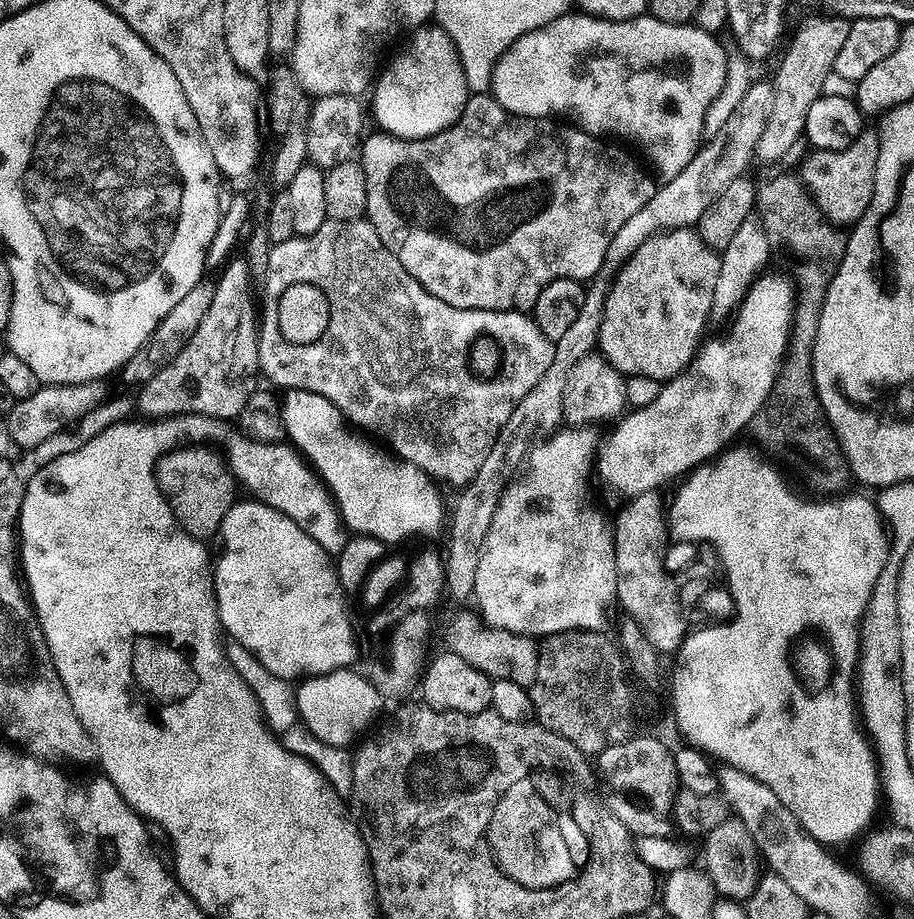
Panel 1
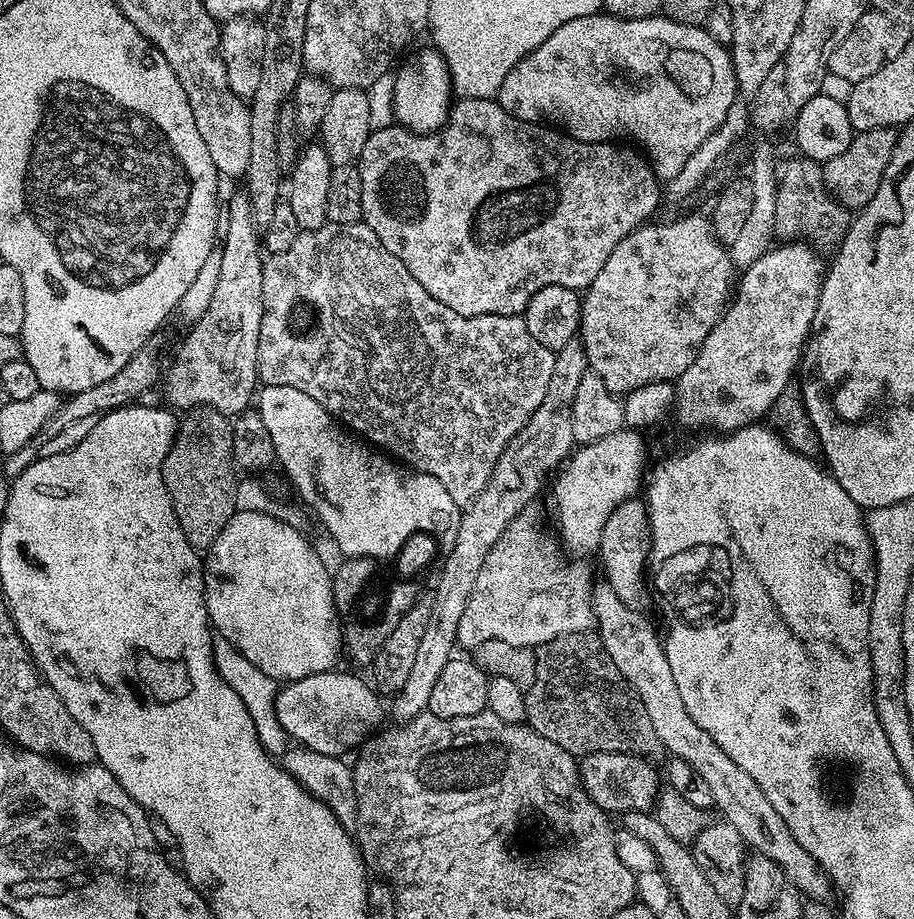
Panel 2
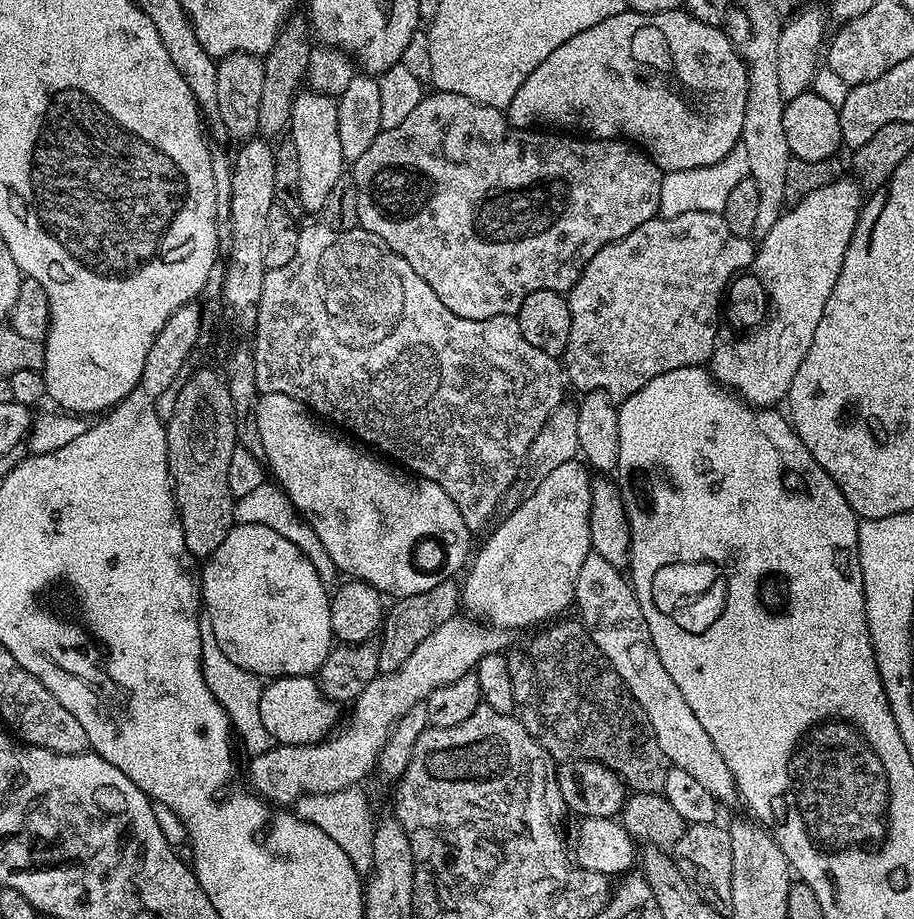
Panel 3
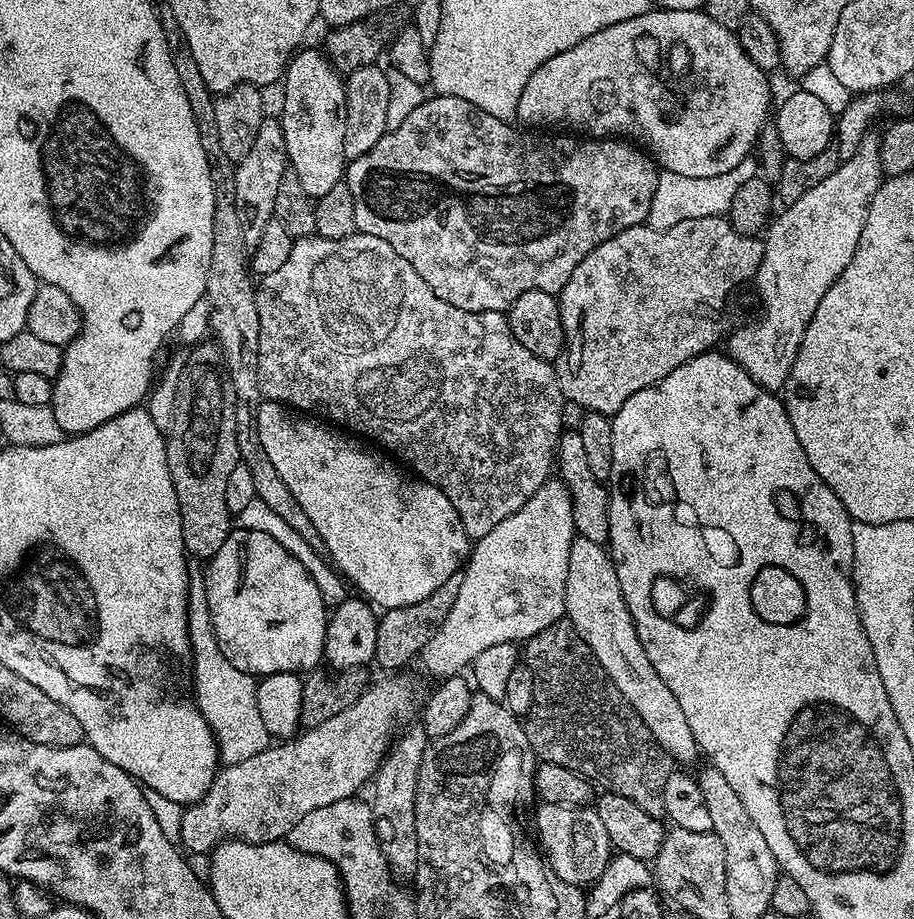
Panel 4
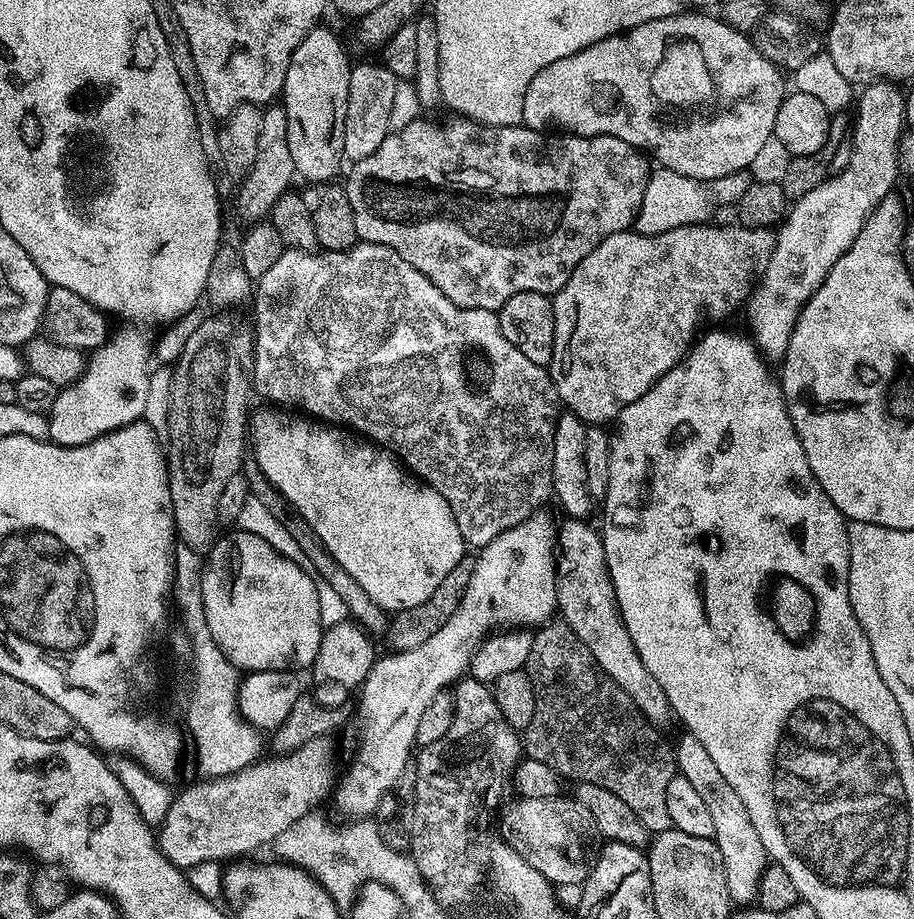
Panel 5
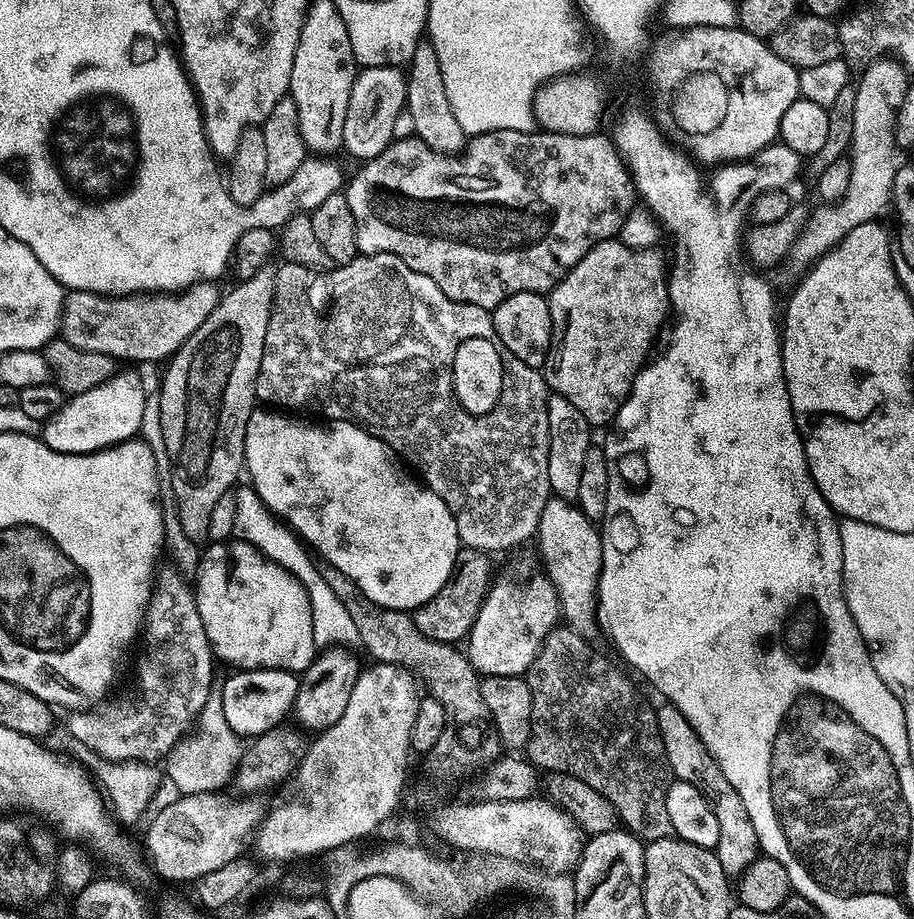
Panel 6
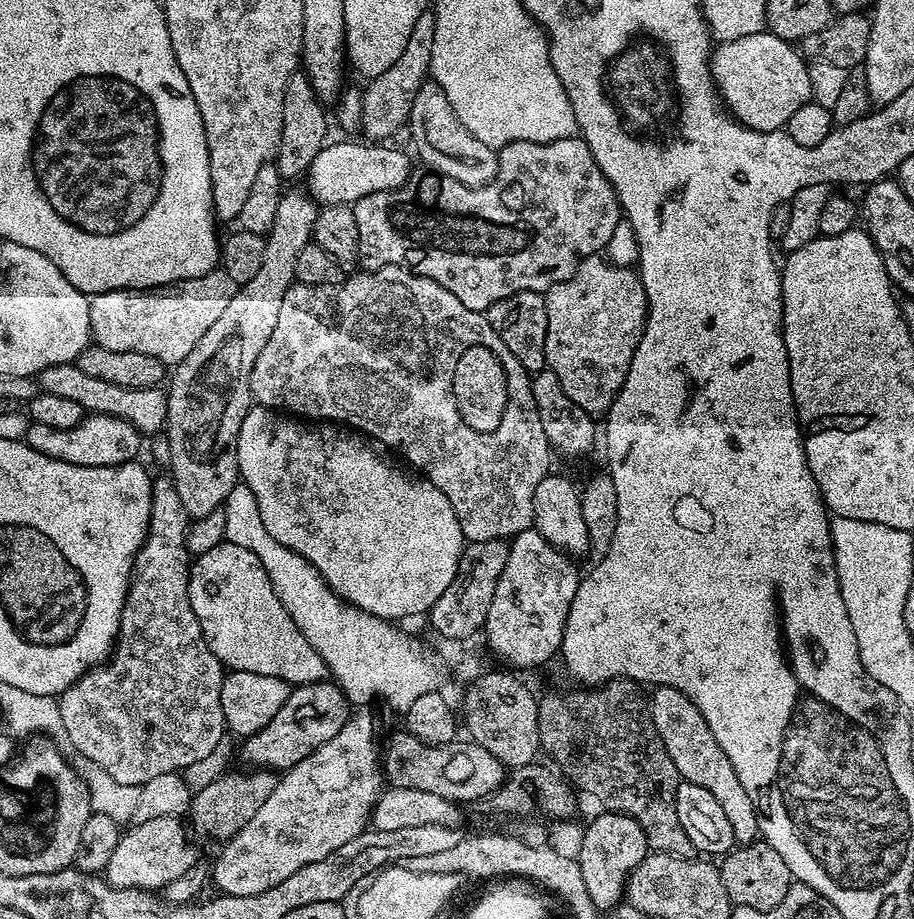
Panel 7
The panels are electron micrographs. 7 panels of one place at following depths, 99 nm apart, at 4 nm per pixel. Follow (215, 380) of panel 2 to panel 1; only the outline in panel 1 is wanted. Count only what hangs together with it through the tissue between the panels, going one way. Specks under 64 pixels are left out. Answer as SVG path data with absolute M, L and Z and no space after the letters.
M232 258L223 267L220 281L215 281L214 298L206 316L194 330L194 338L154 378L150 378L139 389L138 412L144 418L165 416L213 416L216 419L235 421L247 404L247 400L258 389L256 376L260 371L260 341L258 339L258 314L252 306L253 279L248 275L248 267L242 258Z

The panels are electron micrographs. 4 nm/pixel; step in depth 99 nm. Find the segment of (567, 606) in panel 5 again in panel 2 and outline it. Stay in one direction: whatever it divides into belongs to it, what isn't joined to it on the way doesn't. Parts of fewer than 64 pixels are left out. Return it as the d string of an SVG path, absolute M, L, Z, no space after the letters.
M600 582L592 590L592 609L596 615L598 635L602 646L606 646L606 654L622 670L622 678L632 684L637 694L642 698L646 706L646 714L654 722L654 734L662 742L665 753L682 758L684 762L690 762L702 779L710 786L712 803L715 811L720 811L723 819L738 834L742 834L745 845L753 853L770 858L782 866L786 878L794 885L801 897L810 900L829 899L828 895L834 892L834 885L825 874L824 870L816 865L816 859L790 834L786 822L778 818L778 810L770 806L768 796L762 794L758 782L690 718L688 707L682 703L682 694L678 690L678 682L674 682L674 670L670 662L666 662L664 642L661 633L656 633L656 628L647 620L644 612L634 610L614 594L614 590L607 582Z

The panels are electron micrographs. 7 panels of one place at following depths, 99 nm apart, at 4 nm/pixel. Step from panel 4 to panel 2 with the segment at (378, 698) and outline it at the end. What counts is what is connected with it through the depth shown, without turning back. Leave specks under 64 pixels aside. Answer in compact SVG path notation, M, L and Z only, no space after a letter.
M528 510L521 512L502 534L502 538L498 538L498 542L492 547L490 554L486 554L486 562L482 562L482 571L478 573L478 582L474 582L474 594L470 594L470 602L466 602L466 611L462 613L462 622L458 622L456 642L461 649L475 650L478 646L482 646L491 640L501 640L502 642L510 642L510 646L522 646L535 650L539 644L550 642L550 638L558 638L558 634L586 632L596 624L596 615L592 609L594 579L592 580L591 570L584 565L585 561L580 558L573 559L573 564L564 564L563 558L548 545L547 538L540 533L540 528L536 525L536 520L530 513L531 511Z

